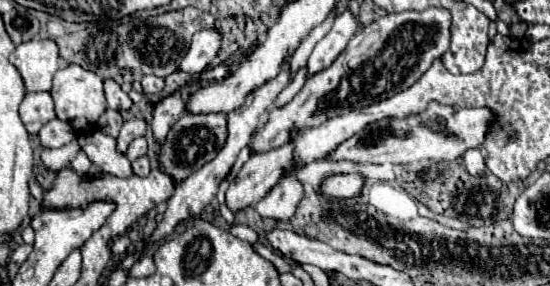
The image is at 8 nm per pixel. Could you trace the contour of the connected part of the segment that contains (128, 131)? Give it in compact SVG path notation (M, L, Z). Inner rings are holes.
M142 119L126 121L126 123L122 125L122 129L120 129L120 135L116 137L116 139L118 139L116 149L118 149L120 153L126 153L128 145L130 145L136 137L142 137L144 133L146 133L146 121L142 121Z

